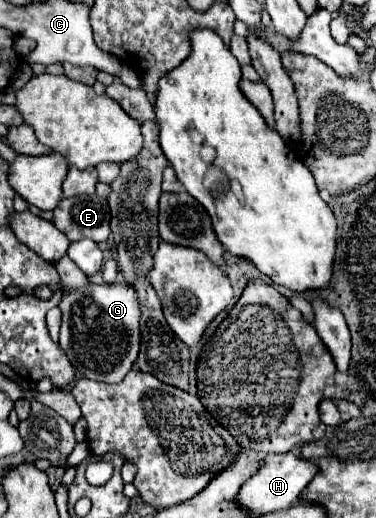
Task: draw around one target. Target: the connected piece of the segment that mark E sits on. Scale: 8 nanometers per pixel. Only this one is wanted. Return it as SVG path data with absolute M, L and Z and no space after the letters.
M97 194L63 198L53 210L53 224L71 240L93 238L105 242L109 238L109 206Z

